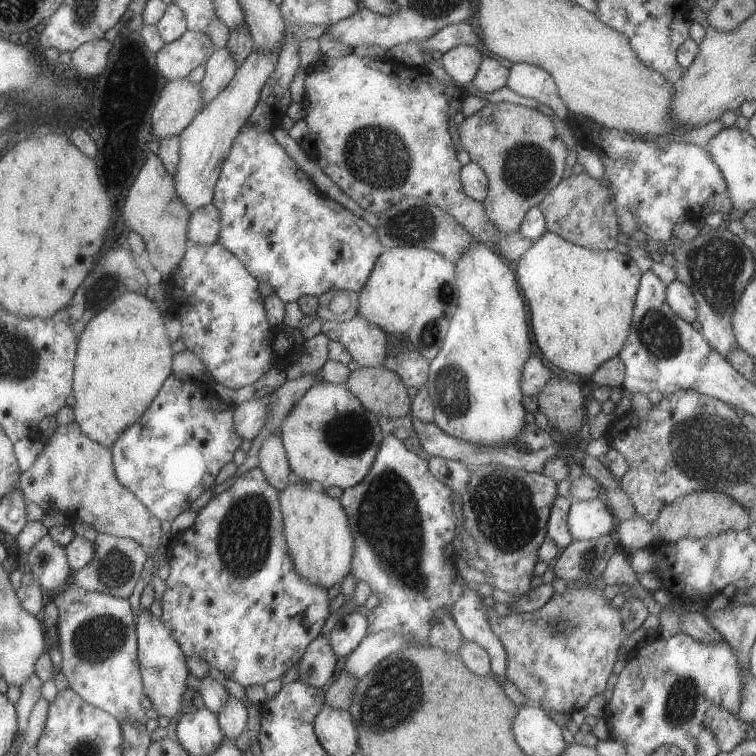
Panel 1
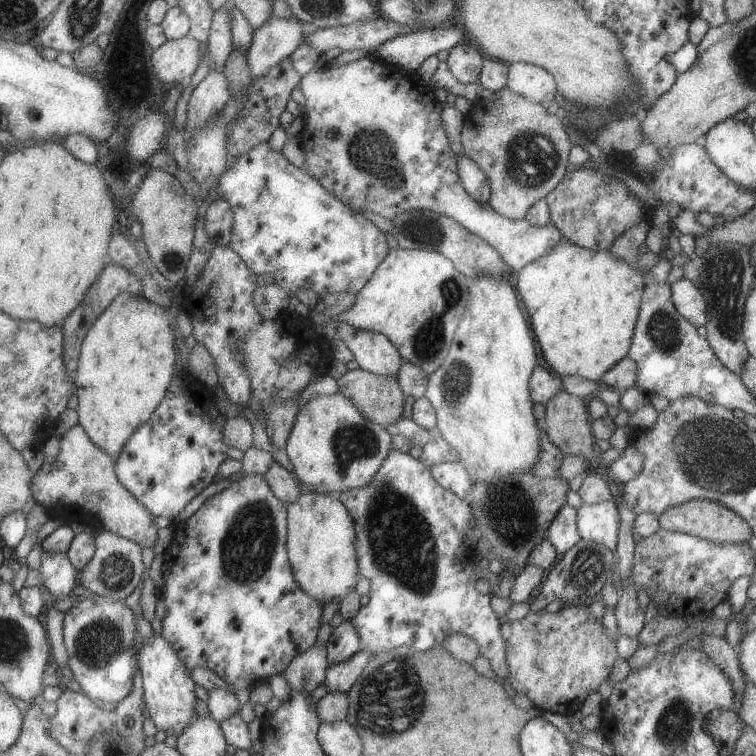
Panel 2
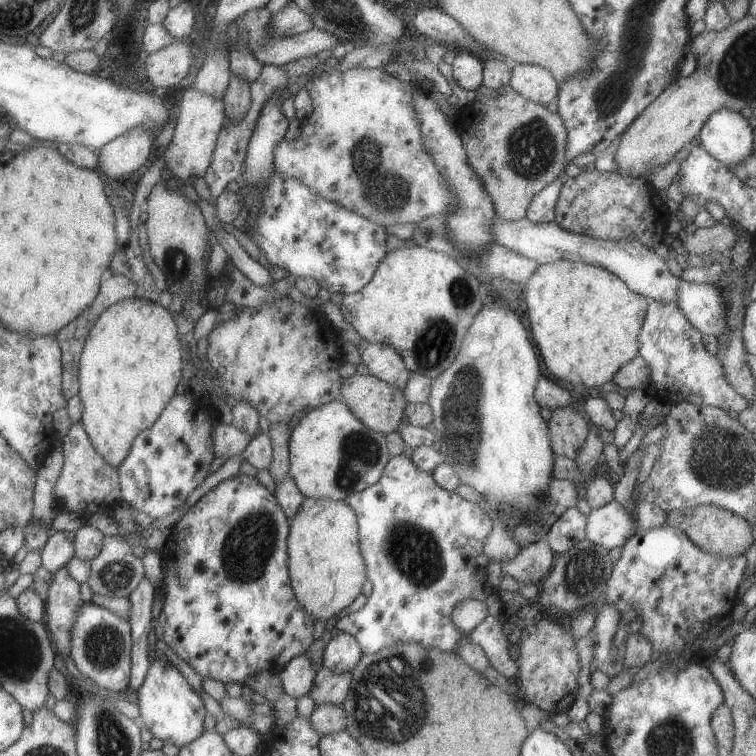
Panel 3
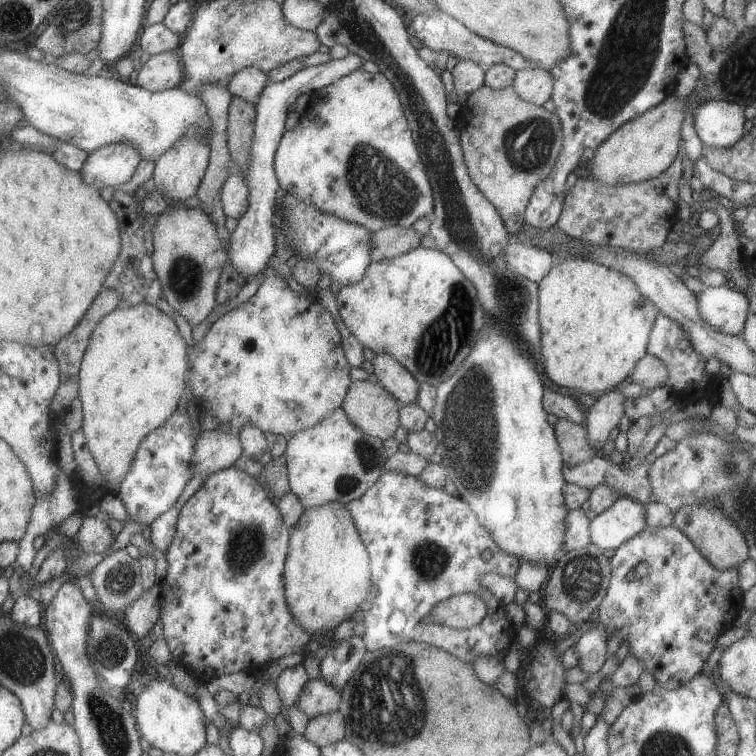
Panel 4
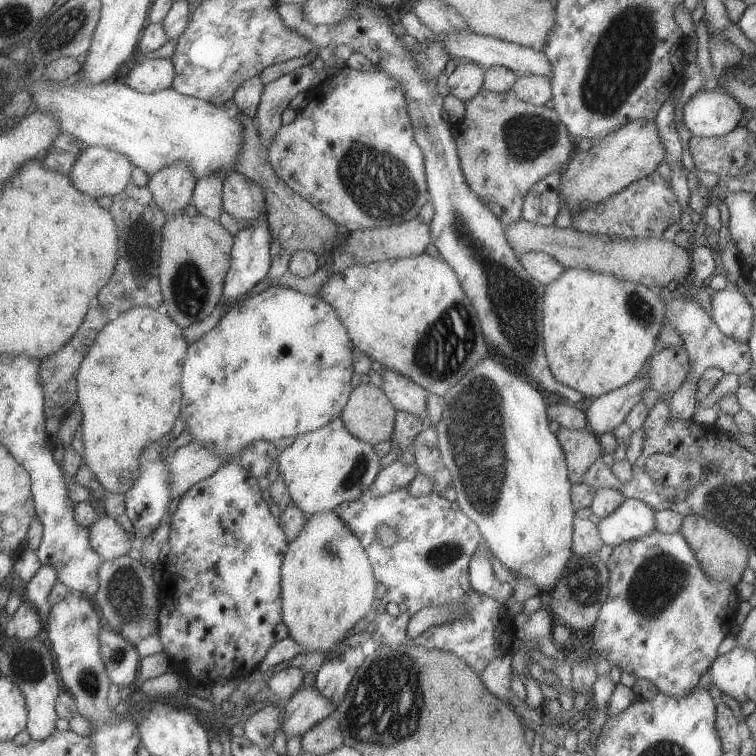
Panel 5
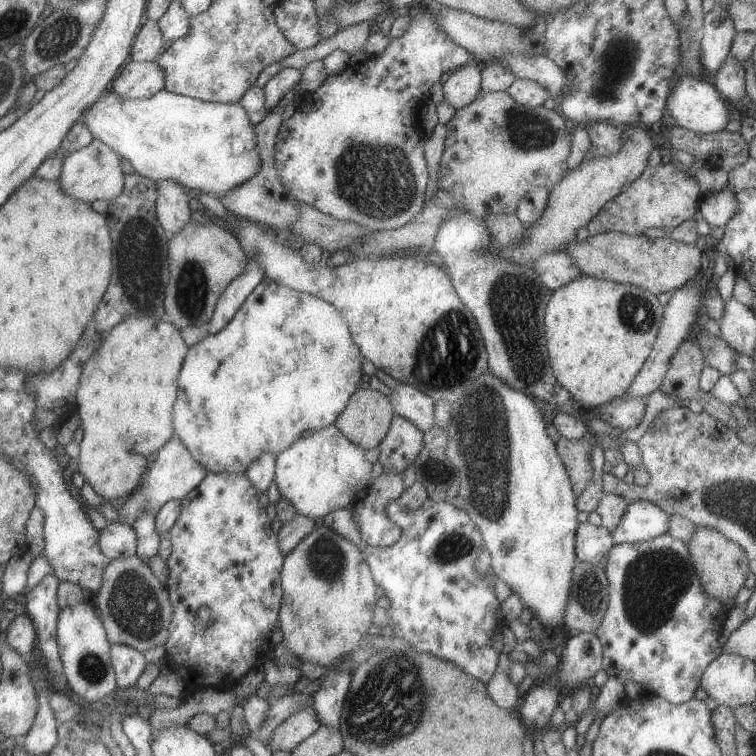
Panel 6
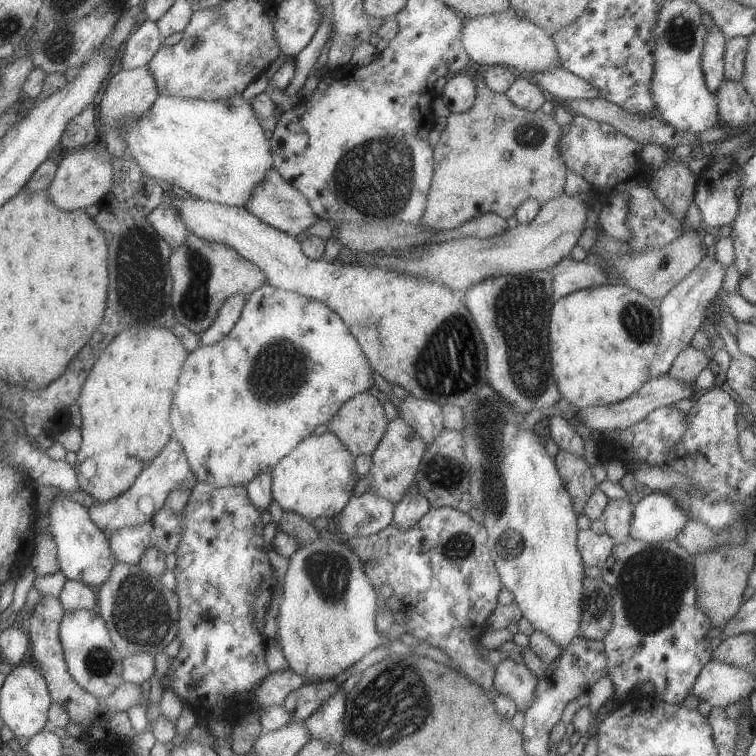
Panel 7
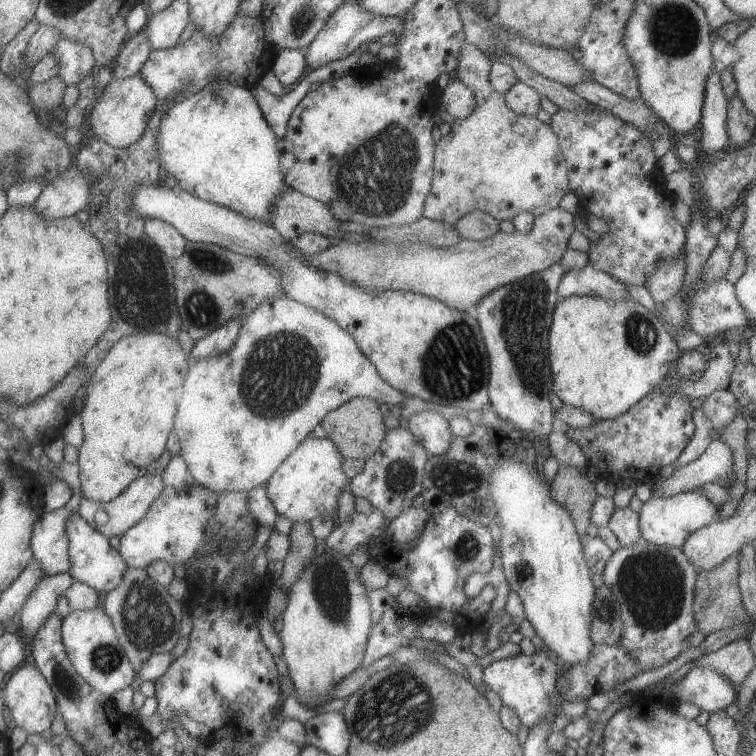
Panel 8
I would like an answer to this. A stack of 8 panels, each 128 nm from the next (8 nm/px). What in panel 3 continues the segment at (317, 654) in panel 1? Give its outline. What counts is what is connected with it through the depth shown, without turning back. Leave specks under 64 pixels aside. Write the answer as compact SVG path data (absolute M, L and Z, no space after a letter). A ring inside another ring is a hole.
M305 654L295 656L278 673L282 692L285 692L293 700L307 695L316 672L317 668Z

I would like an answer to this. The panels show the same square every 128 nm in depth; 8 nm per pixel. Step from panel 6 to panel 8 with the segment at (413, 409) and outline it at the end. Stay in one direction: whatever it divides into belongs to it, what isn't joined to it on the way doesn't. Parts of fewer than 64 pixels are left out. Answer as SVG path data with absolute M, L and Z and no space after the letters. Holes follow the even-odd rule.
M423 410L409 416L407 424L410 433L429 455L441 456L449 450L453 434L448 421L441 414Z

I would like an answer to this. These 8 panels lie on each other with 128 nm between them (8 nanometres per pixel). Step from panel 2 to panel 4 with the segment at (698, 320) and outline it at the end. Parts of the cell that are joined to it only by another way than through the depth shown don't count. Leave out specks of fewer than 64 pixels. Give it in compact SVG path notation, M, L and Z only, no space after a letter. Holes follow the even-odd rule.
M725 284L703 288L699 294L695 295L695 298L697 298L697 306L699 306L699 316L701 316L701 320L705 320L705 324L709 324L713 330L723 332L725 335L740 335L749 304L746 293L741 293L730 284Z

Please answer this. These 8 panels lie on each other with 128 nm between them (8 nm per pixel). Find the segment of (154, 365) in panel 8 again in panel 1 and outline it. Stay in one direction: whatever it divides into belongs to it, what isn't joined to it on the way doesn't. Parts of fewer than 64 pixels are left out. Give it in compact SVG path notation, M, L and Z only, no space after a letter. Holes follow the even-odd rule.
M123 292L109 306L98 312L87 324L77 339L72 393L74 421L93 442L111 448L119 434L141 418L145 408L165 378L171 375L171 340L163 326L163 316L157 305L145 295Z

